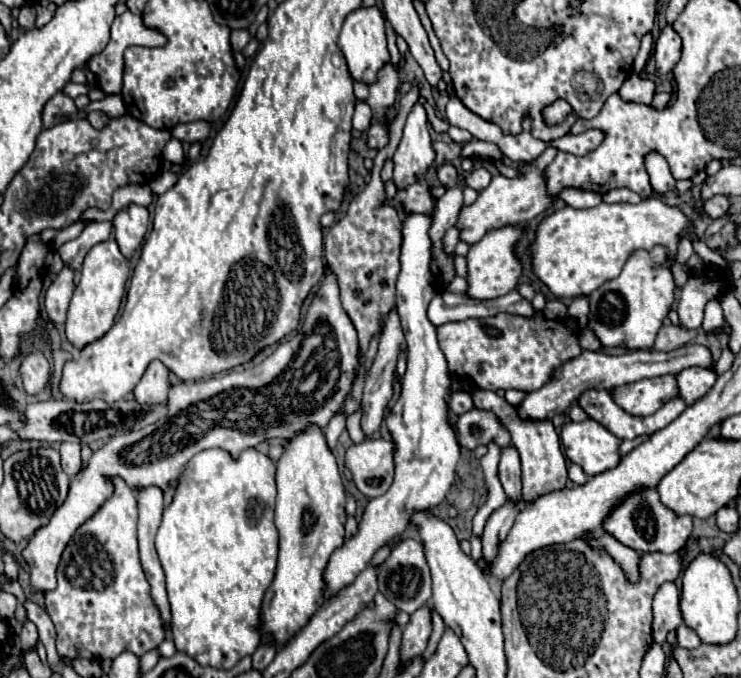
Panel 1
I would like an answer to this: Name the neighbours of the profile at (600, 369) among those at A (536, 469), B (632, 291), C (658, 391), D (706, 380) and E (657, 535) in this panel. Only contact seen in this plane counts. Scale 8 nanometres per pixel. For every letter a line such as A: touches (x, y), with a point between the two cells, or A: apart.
A: touches (529, 418)
B: touches (638, 349)
C: touches (642, 379)
D: touches (693, 366)
E: apart

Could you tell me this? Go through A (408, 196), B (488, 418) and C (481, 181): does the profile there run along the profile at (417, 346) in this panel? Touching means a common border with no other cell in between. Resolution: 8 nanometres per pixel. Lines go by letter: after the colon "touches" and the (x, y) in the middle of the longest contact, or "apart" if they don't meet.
A: touches (419, 213)
B: touches (456, 437)
C: apart

